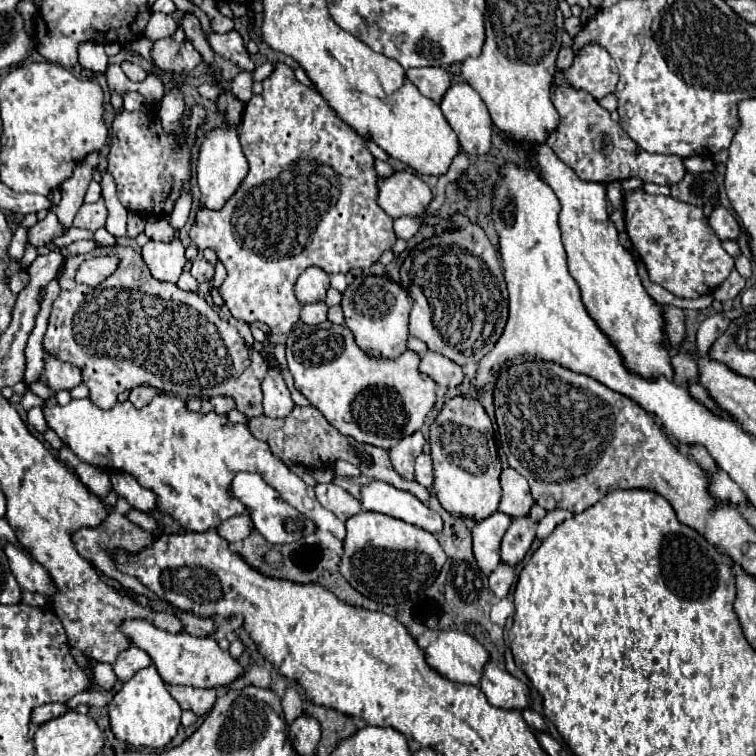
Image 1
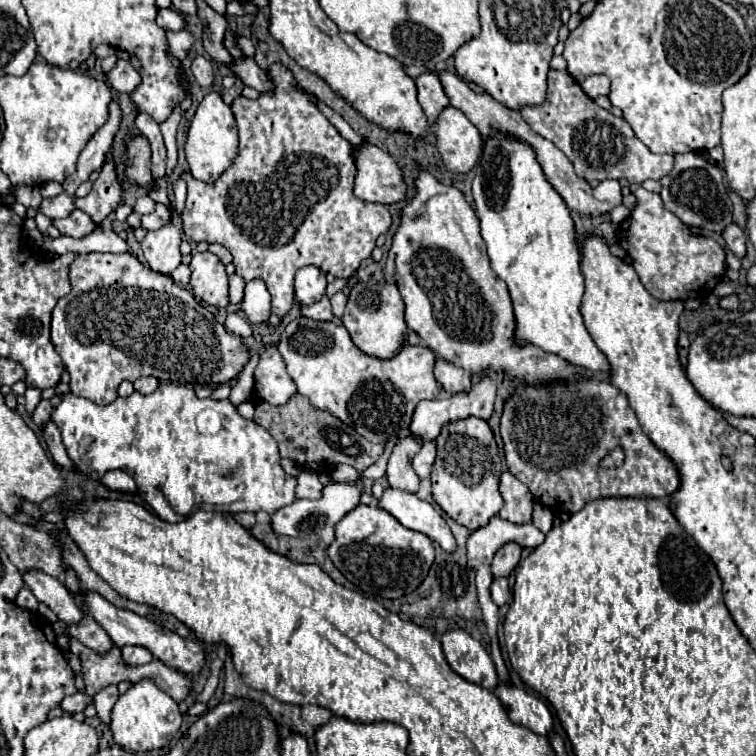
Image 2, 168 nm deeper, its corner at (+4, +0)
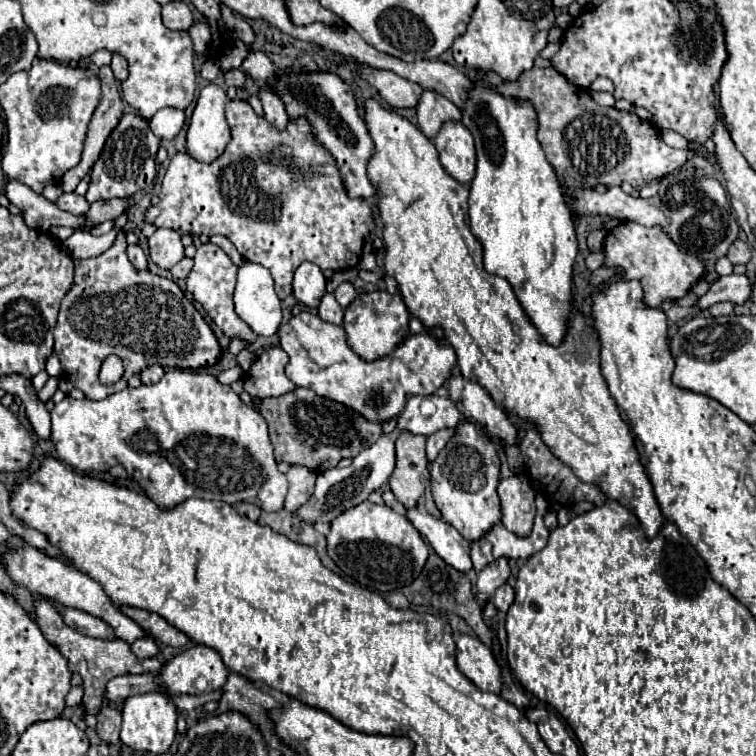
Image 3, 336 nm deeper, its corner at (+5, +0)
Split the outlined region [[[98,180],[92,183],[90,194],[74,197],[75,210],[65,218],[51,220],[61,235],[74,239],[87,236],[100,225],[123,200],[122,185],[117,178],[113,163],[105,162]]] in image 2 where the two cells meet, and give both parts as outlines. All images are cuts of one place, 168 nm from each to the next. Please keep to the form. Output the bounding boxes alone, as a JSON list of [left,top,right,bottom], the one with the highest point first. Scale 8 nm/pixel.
[[74,162,123,225],[51,209,97,239]]

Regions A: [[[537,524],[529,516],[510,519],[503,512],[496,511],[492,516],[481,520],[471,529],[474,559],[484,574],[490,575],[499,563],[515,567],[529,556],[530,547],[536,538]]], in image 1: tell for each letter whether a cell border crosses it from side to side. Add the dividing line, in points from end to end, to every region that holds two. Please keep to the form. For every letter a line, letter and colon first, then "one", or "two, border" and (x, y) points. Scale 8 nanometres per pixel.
A: two, border (511, 519), (500, 542), (498, 554), (500, 561)

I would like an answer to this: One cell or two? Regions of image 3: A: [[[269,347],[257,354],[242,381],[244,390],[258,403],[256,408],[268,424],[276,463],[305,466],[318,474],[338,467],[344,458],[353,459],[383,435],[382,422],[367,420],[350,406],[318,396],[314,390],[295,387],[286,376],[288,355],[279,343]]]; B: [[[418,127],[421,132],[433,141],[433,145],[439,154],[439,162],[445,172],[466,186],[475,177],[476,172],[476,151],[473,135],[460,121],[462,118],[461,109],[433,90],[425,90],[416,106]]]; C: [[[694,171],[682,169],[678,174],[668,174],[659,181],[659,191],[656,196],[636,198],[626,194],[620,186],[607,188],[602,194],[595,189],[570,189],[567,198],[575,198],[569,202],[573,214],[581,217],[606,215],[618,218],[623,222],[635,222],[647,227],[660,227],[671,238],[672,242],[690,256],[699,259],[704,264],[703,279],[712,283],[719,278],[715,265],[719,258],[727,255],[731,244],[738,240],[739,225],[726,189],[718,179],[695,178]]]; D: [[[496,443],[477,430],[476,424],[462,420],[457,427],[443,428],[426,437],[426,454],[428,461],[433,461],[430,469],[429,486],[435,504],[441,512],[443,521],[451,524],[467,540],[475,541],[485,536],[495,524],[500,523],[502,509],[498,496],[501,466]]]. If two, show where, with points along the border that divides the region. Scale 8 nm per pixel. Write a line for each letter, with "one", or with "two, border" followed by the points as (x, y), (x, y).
A: two, border (296, 387), (279, 395), (265, 397), (258, 403)
B: two, border (459, 121), (447, 121), (438, 130), (433, 140)
C: one
D: two, border (456, 427), (455, 433), (438, 452), (434, 461)

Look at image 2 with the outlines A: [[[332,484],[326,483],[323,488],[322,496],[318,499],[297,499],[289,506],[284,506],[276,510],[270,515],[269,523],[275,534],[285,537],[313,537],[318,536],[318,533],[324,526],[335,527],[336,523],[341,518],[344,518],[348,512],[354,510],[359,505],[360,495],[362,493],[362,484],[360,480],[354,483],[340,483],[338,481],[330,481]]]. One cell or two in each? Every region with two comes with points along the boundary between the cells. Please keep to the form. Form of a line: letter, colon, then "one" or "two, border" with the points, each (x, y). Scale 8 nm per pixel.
A: one

